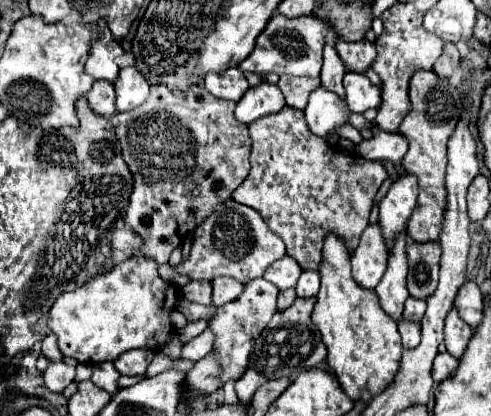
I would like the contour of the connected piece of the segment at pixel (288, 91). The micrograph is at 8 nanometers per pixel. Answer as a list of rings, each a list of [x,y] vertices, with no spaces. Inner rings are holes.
[[[283,74],[279,78],[279,84],[277,84],[287,100],[287,106],[291,108],[299,108],[303,110],[307,106],[307,98],[309,94],[321,86],[321,80],[319,78],[297,78],[297,76],[287,76]]]

